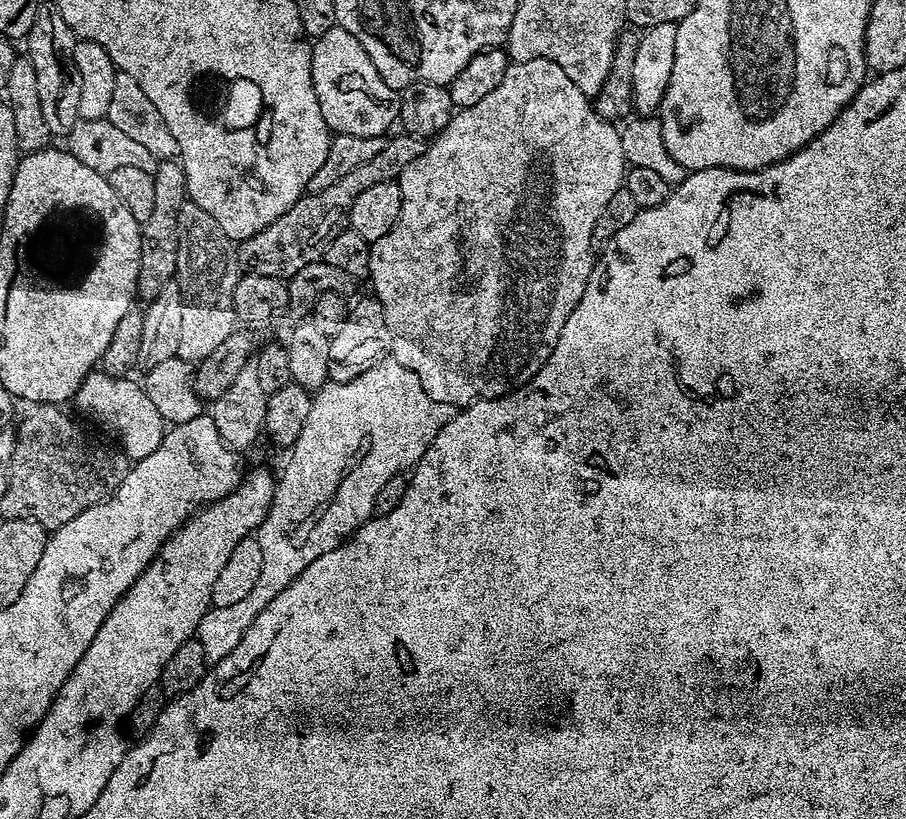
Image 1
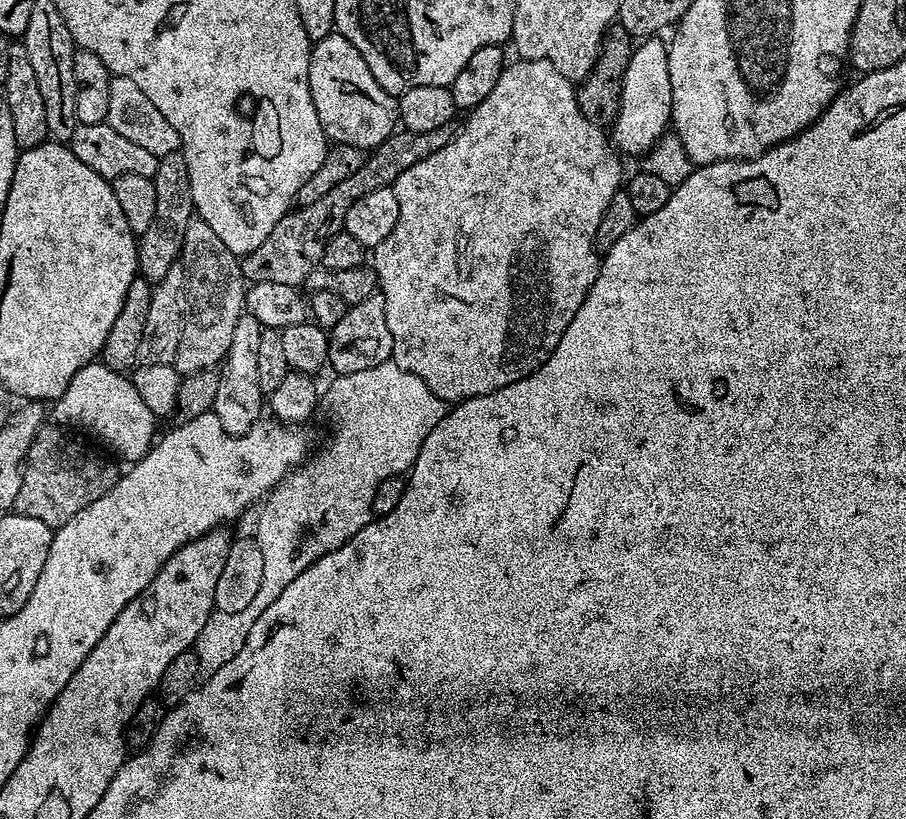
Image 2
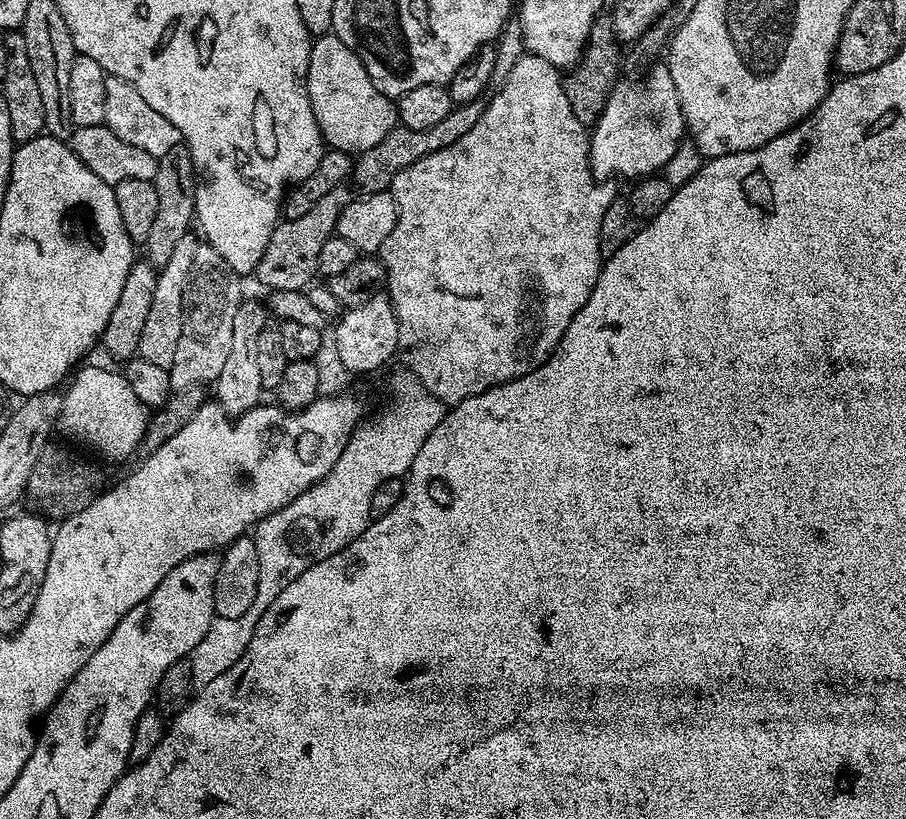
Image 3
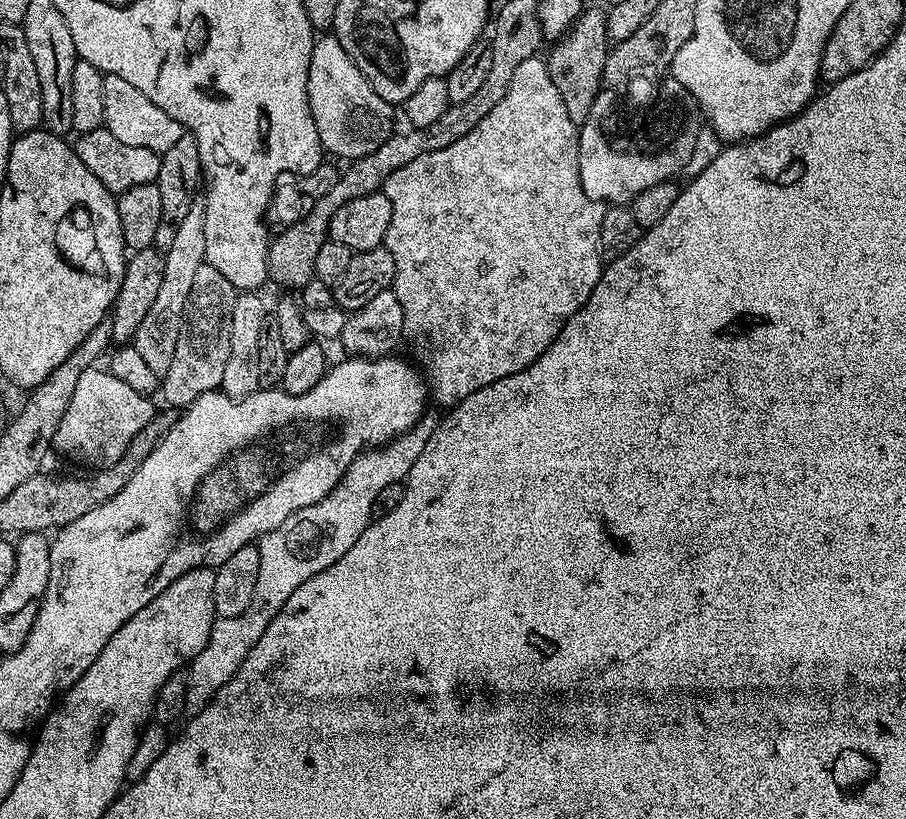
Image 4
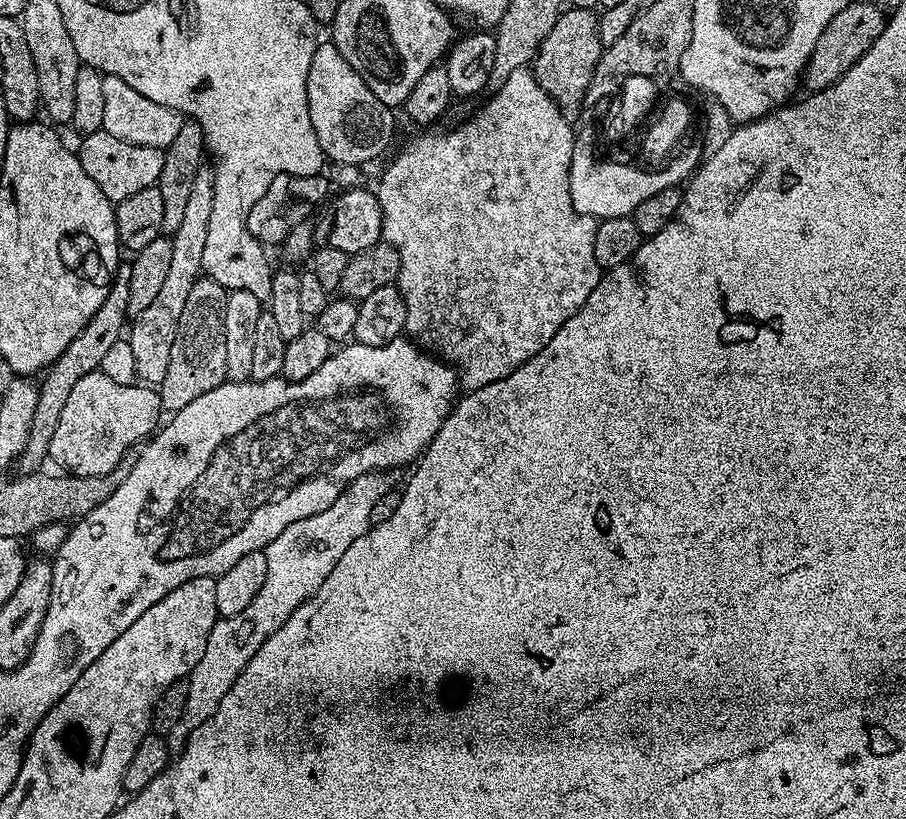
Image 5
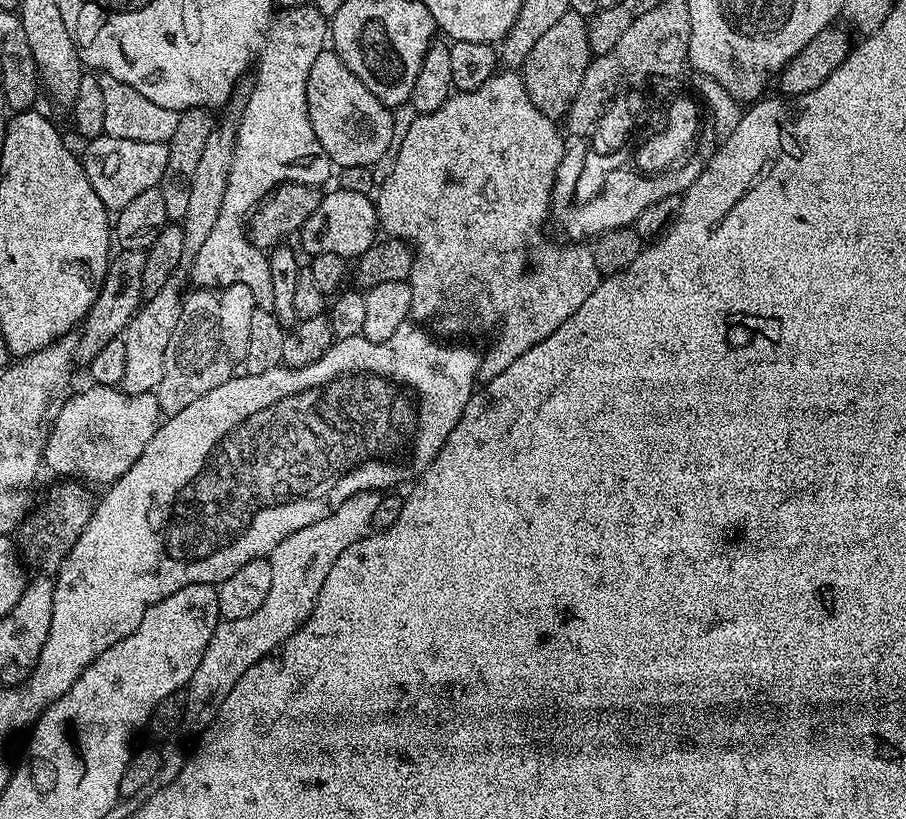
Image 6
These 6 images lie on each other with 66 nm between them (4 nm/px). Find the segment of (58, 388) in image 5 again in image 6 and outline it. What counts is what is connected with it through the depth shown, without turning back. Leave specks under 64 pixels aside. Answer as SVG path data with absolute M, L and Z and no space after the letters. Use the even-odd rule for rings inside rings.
M117 251L108 261L108 273L100 287L98 298L94 298L94 306L90 306L83 319L82 329L76 342L76 364L87 366L110 342L121 339L124 329L140 311L140 305L146 293L142 286L142 270L146 267L143 252Z

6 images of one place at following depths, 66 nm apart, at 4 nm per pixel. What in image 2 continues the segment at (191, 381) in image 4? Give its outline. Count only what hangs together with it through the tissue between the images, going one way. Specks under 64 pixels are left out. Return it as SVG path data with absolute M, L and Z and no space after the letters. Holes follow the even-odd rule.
M193 218L188 223L178 261L184 268L186 285L182 297L182 338L178 338L178 354L174 361L181 377L207 372L225 361L234 338L234 326L238 326L238 318L245 311L246 281L240 262L241 257L226 250L222 238L218 238L204 220Z

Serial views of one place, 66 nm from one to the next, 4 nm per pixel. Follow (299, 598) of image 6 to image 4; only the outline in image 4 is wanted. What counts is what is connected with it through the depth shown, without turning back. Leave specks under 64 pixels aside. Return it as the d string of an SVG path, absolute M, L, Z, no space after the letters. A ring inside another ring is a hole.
M425 414L404 435L375 450L361 452L359 458L348 467L338 486L334 486L334 490L330 490L322 502L314 502L314 506L306 506L290 514L282 526L260 537L260 573L258 586L254 586L254 598L250 606L238 614L238 618L218 618L210 630L210 638L202 654L198 654L187 665L185 713L202 711L212 701L214 694L218 694L218 690L222 690L222 686L234 678L238 666L242 666L254 642L262 638L266 626L270 626L270 622L282 610L286 598L290 598L290 594L294 594L302 582L314 578L314 574L338 562L338 558L342 558L342 554L346 554L346 550L358 542L362 530L366 530L374 519L378 494L382 494L386 486L399 484L407 477L410 466L418 462L418 454L422 454L437 423L437 417Z

